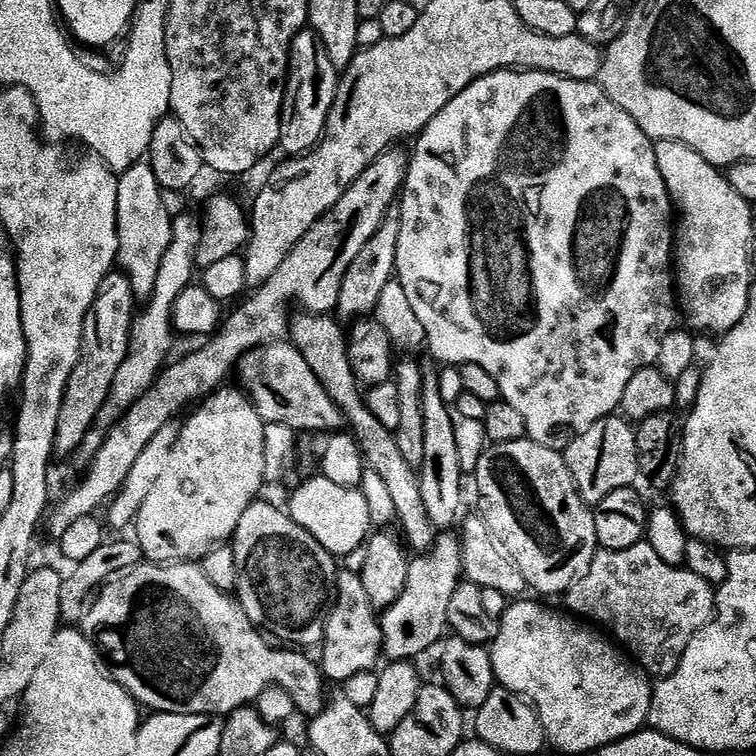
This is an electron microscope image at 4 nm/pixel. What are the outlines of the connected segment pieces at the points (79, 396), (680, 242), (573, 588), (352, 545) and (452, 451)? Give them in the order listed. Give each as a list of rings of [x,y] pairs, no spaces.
[[[120,270],[109,272],[102,286],[98,286],[96,300],[88,311],[78,366],[74,366],[70,382],[66,382],[66,394],[62,398],[62,410],[58,417],[57,457],[75,457],[88,432],[97,427],[99,411],[108,401],[110,390],[114,386],[114,374],[118,374],[118,366],[122,366],[128,353],[130,330],[134,319],[132,304],[134,305],[134,297],[131,284],[124,273]]]
[[[658,140],[654,147],[662,182],[678,213],[674,224],[674,291],[678,297],[683,323],[685,320],[693,333],[729,332],[746,312],[748,295],[754,291],[754,268],[748,262],[746,250],[748,232],[754,226],[753,209],[742,198],[738,198],[738,194],[734,194],[734,190],[728,185],[727,175],[706,162],[706,158],[702,158],[702,154],[698,154],[693,148],[687,148],[679,140]]]
[[[646,542],[629,549],[597,551],[590,562],[590,570],[568,587],[563,600],[563,607],[573,617],[597,629],[605,628],[600,630],[607,633],[649,677],[655,678],[674,674],[690,638],[713,619],[716,606],[713,585],[684,566],[675,568],[662,562],[662,558],[654,554],[654,546]]]
[[[316,474],[313,480],[308,480],[293,490],[292,497],[286,503],[286,511],[294,523],[337,558],[348,556],[351,552],[359,553],[374,528],[370,508],[366,506],[359,487],[338,486],[322,474]]]
[[[437,375],[424,377],[422,392],[423,429],[425,431],[425,447],[422,462],[418,465],[419,489],[422,493],[422,504],[427,517],[437,530],[451,529],[462,504],[460,480],[464,474],[459,466],[458,451],[454,440],[454,418],[447,404],[442,402],[439,393]]]

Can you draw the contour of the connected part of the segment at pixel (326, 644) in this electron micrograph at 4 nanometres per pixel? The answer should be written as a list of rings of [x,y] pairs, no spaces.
[[[341,571],[334,585],[334,599],[324,618],[324,639],[319,645],[318,663],[329,681],[343,682],[354,674],[373,671],[376,659],[381,659],[380,626],[377,609],[370,606],[366,590],[362,587],[359,571]]]

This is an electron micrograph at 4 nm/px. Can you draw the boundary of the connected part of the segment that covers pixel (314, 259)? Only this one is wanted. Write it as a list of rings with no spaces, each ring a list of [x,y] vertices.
[[[393,146],[382,153],[344,191],[336,205],[320,217],[320,221],[294,245],[286,262],[282,262],[282,266],[274,270],[272,277],[265,284],[259,285],[249,300],[241,299],[229,316],[227,313],[220,327],[201,343],[204,344],[201,348],[194,349],[181,360],[173,359],[156,375],[156,381],[152,383],[150,390],[146,390],[146,394],[142,394],[138,402],[131,404],[106,432],[101,449],[81,475],[85,476],[81,478],[80,485],[70,489],[61,498],[60,505],[51,509],[46,520],[46,532],[48,528],[52,538],[66,534],[66,529],[79,519],[95,517],[99,508],[101,507],[101,511],[123,488],[126,478],[130,478],[130,470],[134,470],[134,462],[138,462],[142,450],[150,446],[154,434],[158,434],[162,426],[173,423],[183,408],[191,409],[207,400],[227,381],[224,379],[231,372],[233,375],[234,369],[247,352],[264,344],[283,341],[290,328],[288,307],[292,303],[296,303],[300,307],[297,309],[308,314],[335,313],[338,290],[342,290],[342,274],[346,274],[358,250],[362,250],[362,246],[370,242],[385,216],[389,215],[391,208],[388,207],[391,204],[393,207],[401,195],[404,180],[408,177],[410,159],[409,153],[402,149],[403,147]]]

